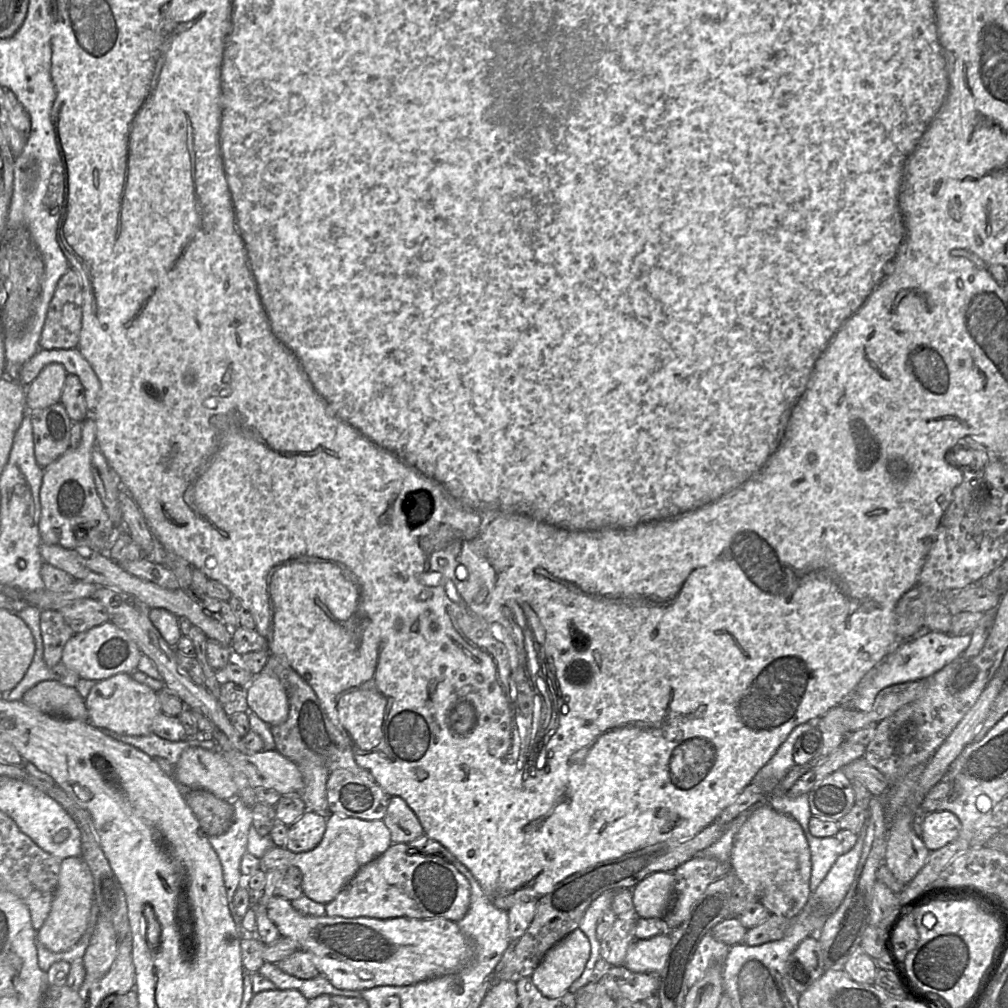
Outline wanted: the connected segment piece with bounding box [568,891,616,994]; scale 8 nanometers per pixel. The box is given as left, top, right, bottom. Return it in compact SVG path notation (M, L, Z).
M607 891L597 897L585 911L579 922L579 928L588 938L590 955L582 974L571 984L568 991L573 994L591 981L593 969L600 958L600 940L596 936L596 925L604 910L609 909L616 891Z

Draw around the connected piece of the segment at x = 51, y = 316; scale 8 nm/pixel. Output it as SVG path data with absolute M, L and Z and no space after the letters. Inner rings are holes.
M70 268L58 281L40 336L40 348L77 348L82 328L83 291L79 275Z

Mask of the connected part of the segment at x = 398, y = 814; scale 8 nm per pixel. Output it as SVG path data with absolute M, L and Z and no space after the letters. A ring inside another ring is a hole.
M399 796L390 797L383 821L390 830L392 843L409 843L424 835L416 814Z

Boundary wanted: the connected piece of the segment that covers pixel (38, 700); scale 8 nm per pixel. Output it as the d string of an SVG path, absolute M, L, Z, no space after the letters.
M55 680L36 684L22 697L26 705L49 716L89 721L84 700L75 687L64 686Z

